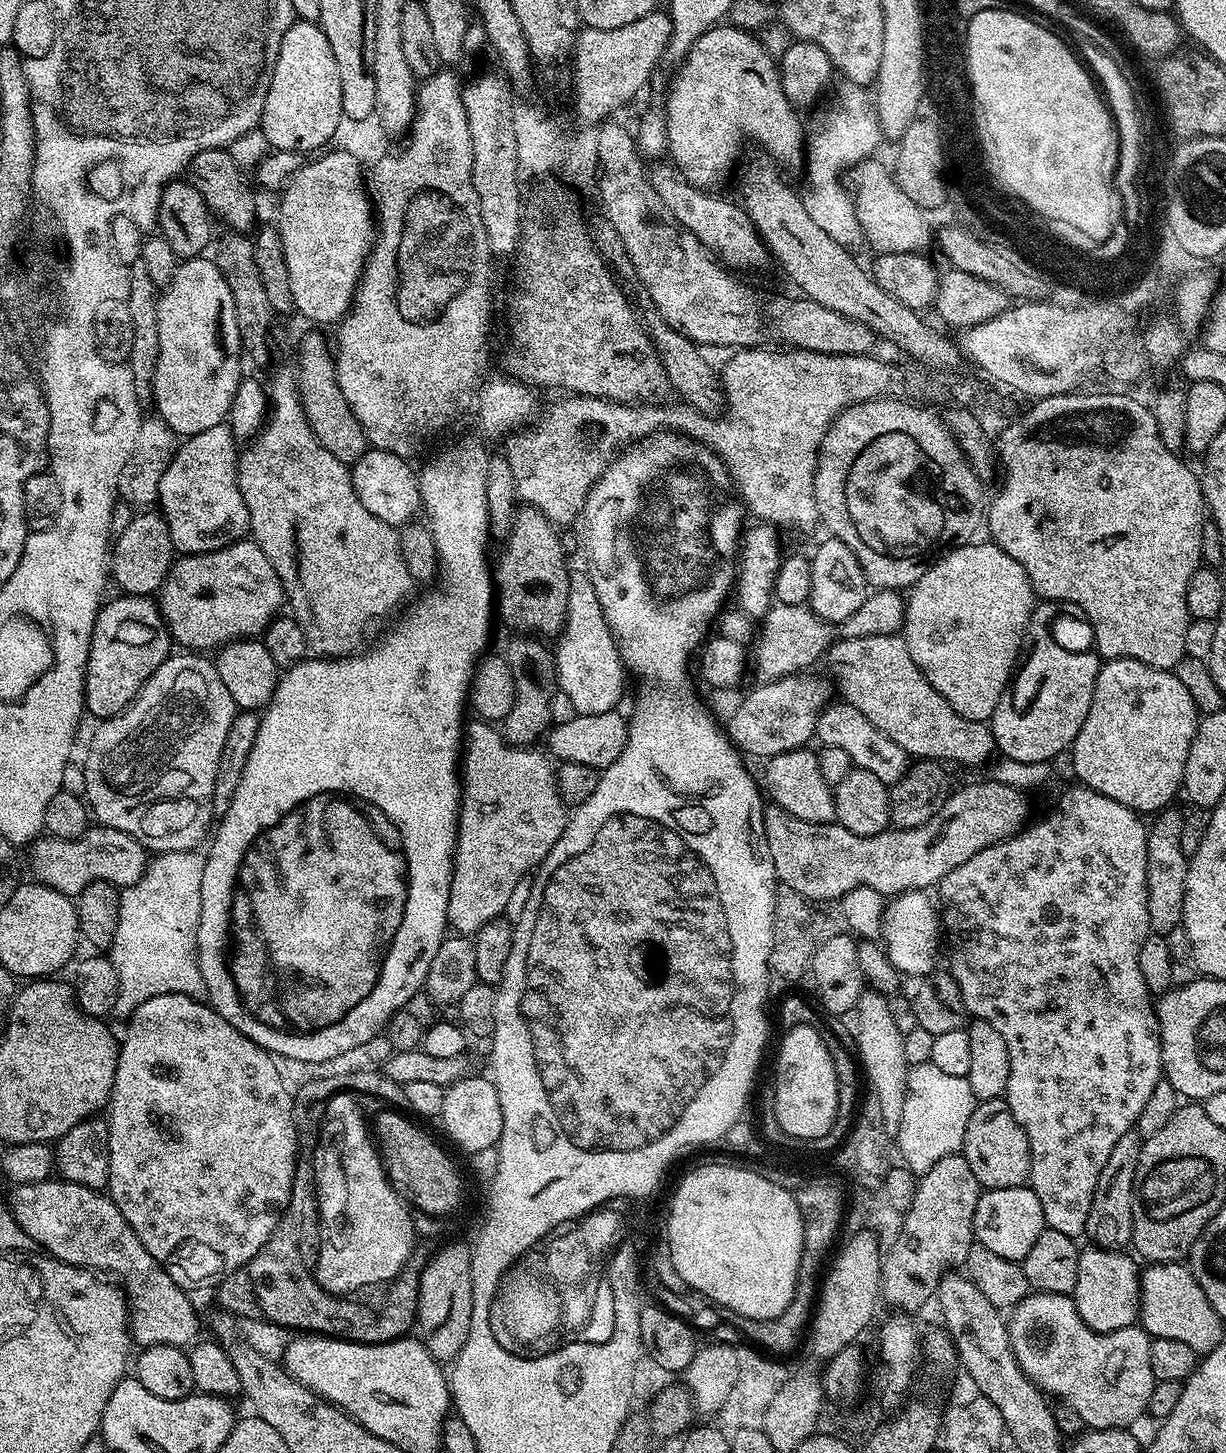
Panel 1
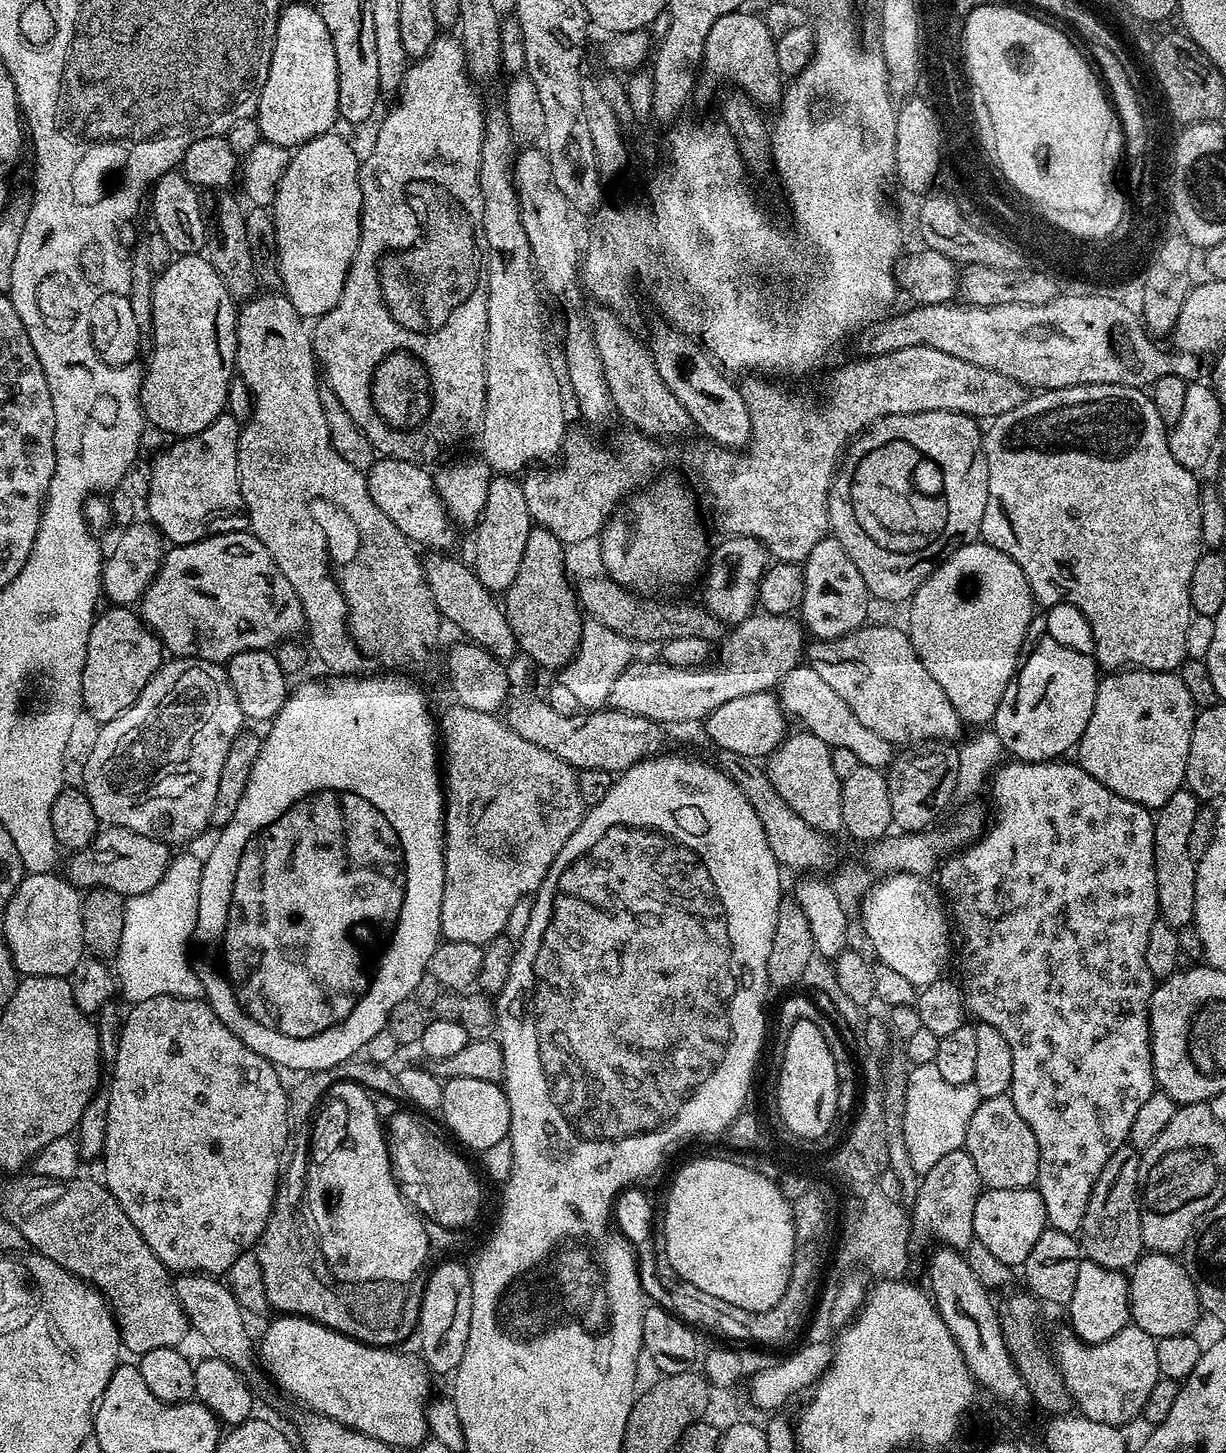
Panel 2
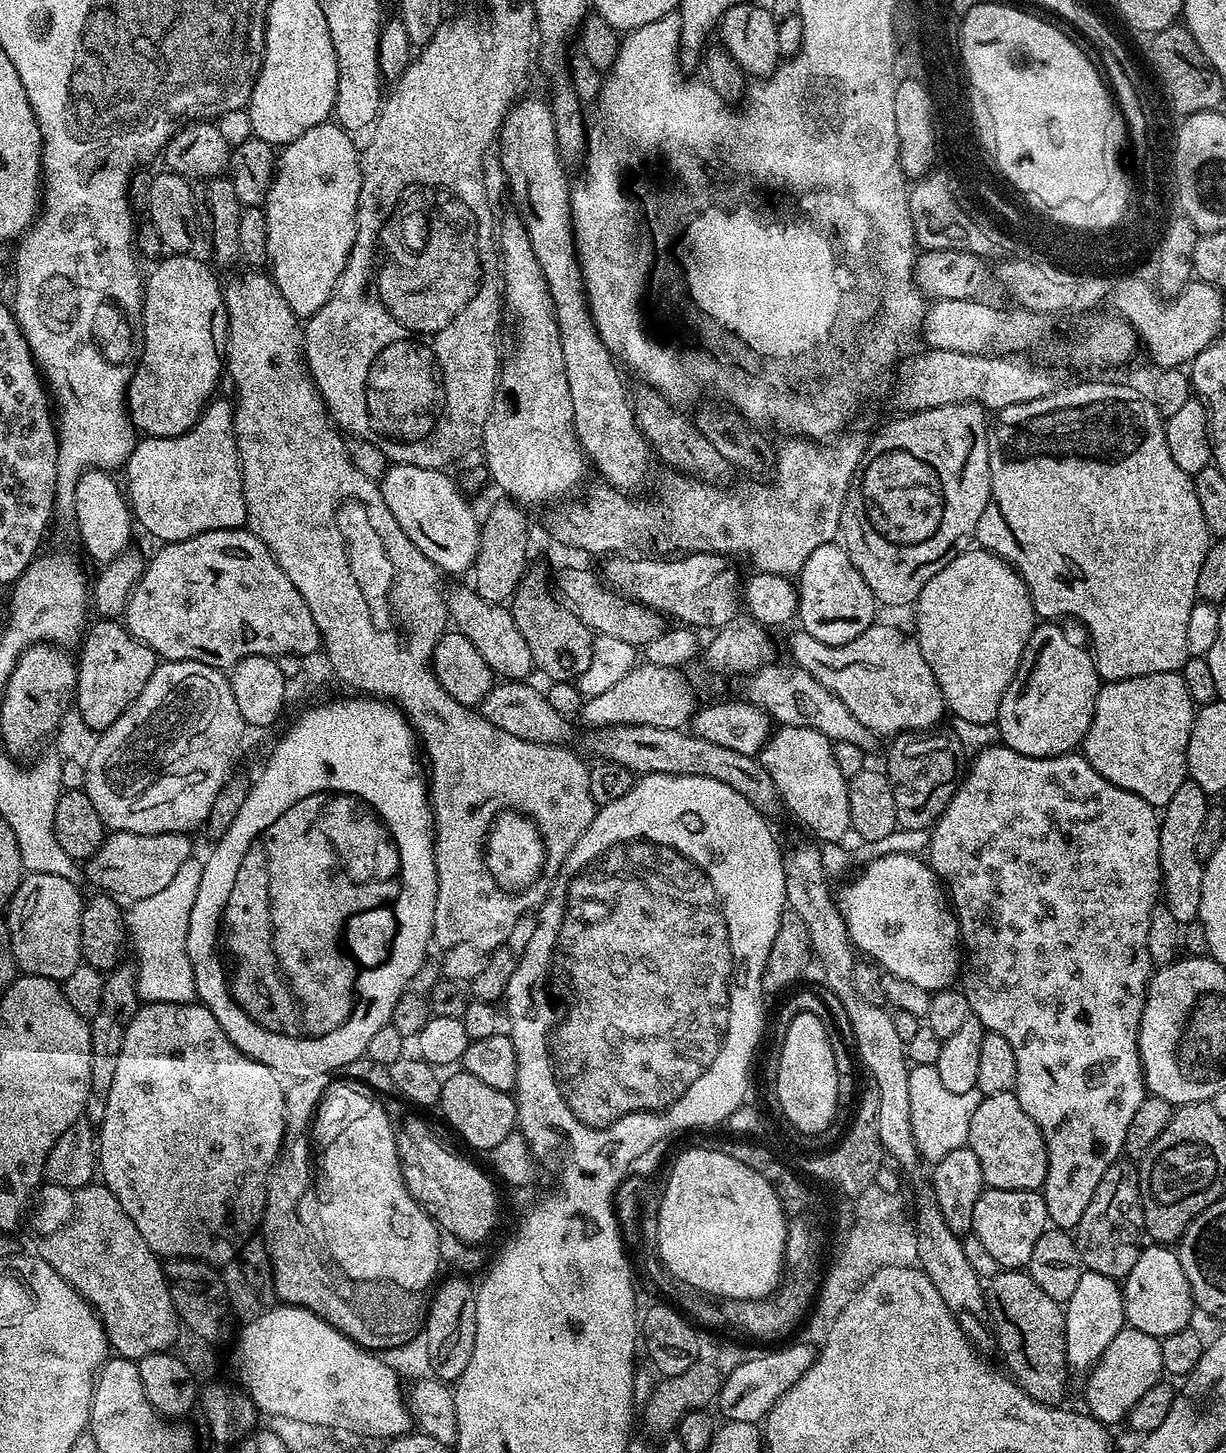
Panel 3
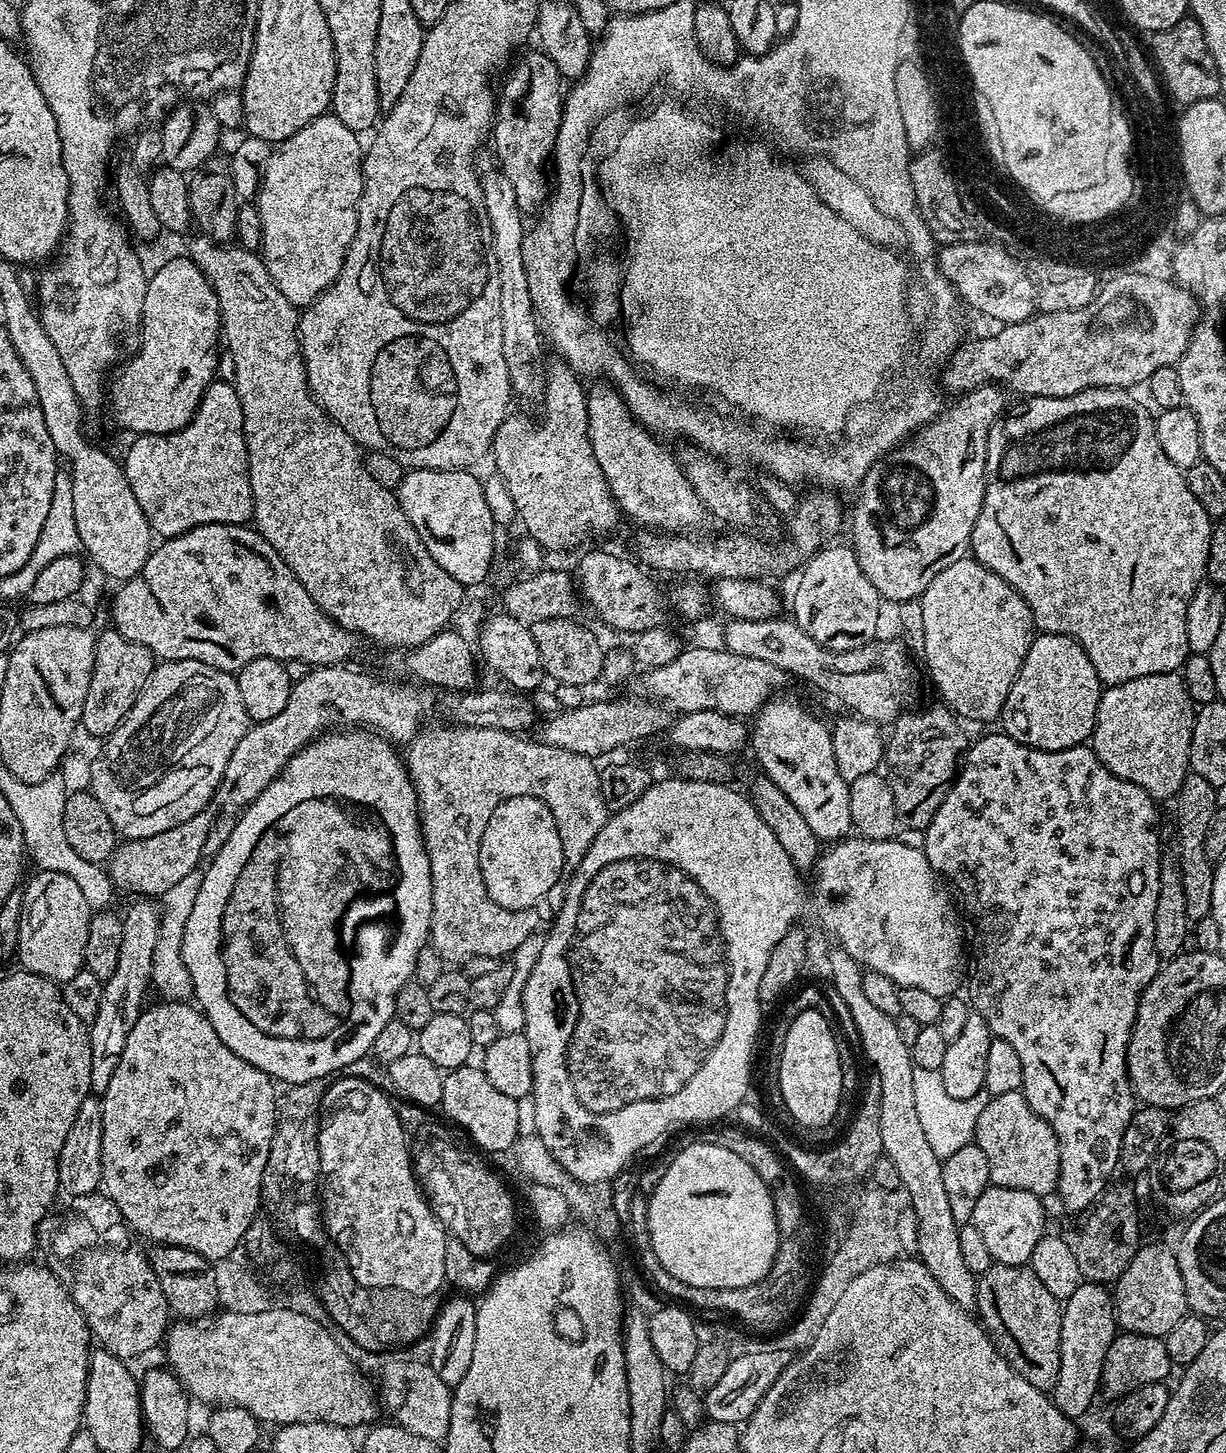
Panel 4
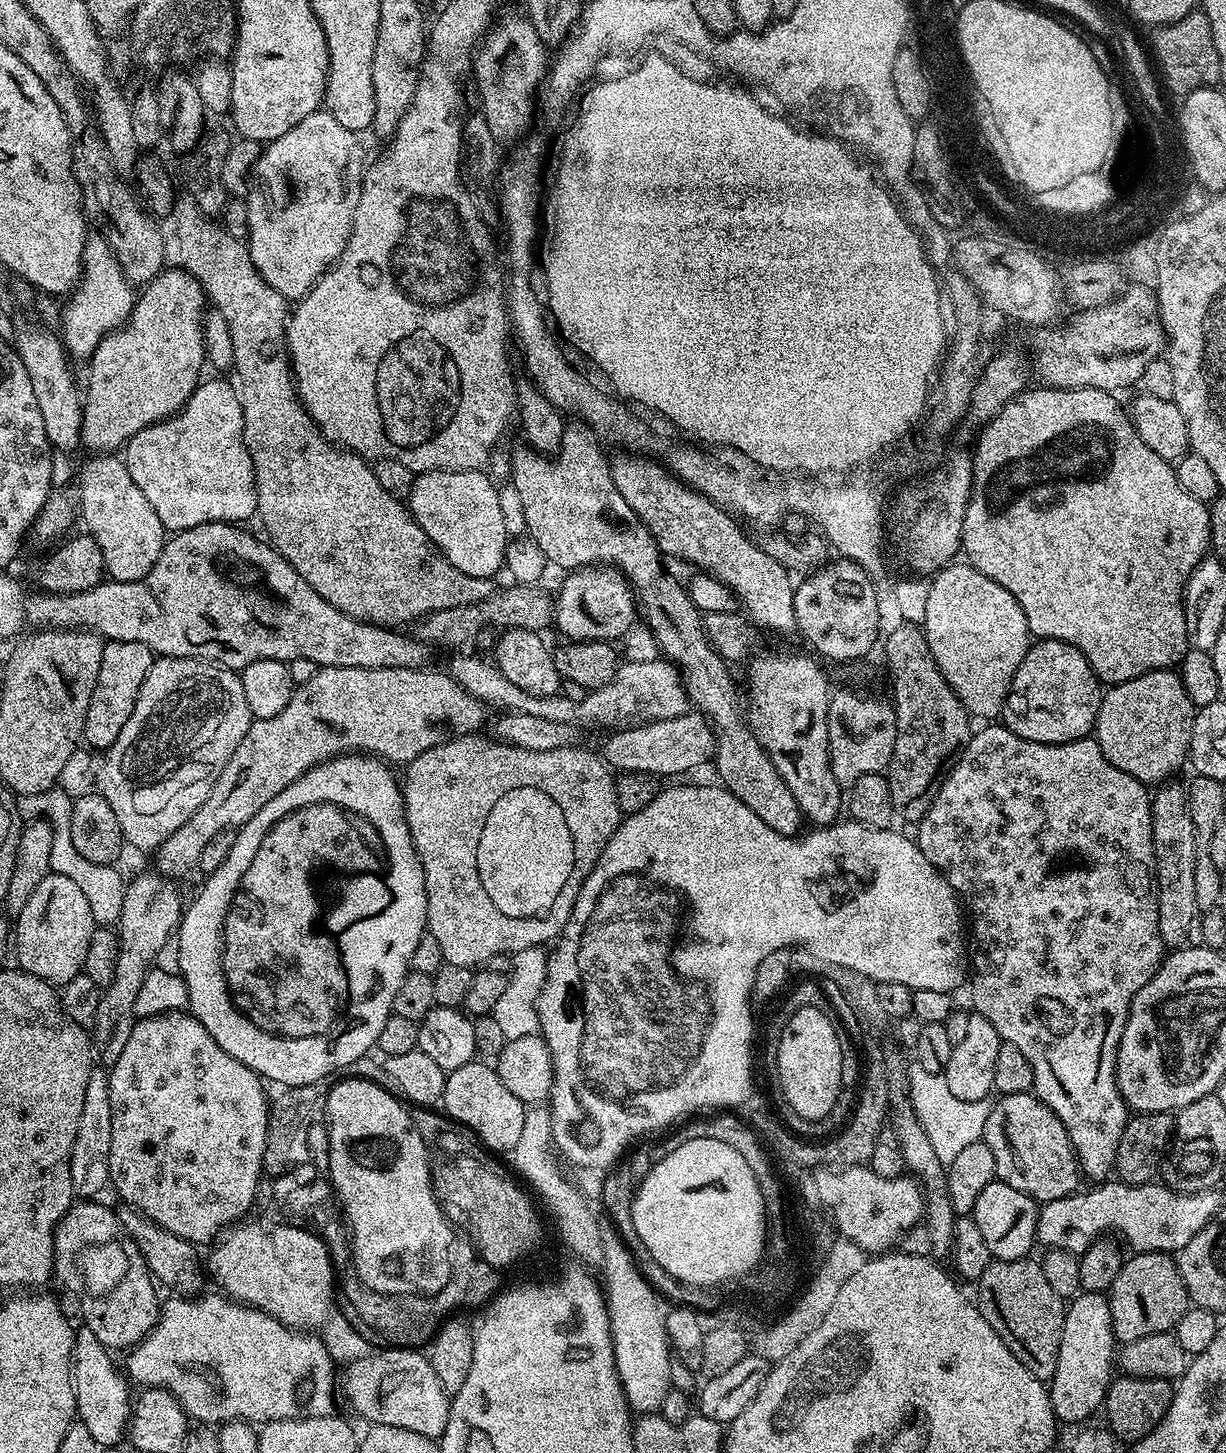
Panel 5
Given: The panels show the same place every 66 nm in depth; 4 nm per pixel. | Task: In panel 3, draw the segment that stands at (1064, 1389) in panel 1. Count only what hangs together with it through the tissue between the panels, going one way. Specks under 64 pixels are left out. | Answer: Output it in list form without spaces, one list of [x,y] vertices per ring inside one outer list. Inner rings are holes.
[[[1126,1326],[1114,1338],[1114,1342],[1106,1346],[1102,1358],[1098,1358],[1096,1365],[1087,1373],[1088,1381],[1084,1384],[1087,1411],[1105,1426],[1113,1426],[1119,1420],[1121,1423],[1127,1417],[1130,1406],[1134,1406],[1134,1402],[1138,1402],[1138,1398],[1142,1398],[1150,1386],[1161,1383],[1164,1375],[1160,1340]]]

